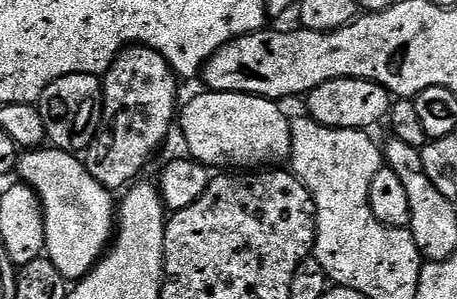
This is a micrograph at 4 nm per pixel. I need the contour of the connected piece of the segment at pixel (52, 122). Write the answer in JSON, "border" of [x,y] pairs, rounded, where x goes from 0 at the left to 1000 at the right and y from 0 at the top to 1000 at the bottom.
{"border":[[[151,251],[114,271],[96,298],[79,355],[88,391],[96,391],[101,462],[120,495],[179,512],[195,492],[223,411],[223,281],[212,251]]]}

